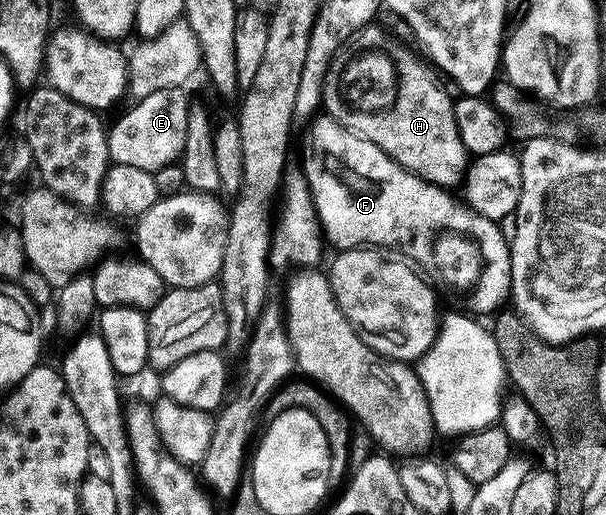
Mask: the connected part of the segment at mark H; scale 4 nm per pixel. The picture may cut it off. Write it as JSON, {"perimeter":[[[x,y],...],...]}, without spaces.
{"perimeter":[[[410,83],[402,85],[402,95],[406,99],[400,99],[400,85],[398,91],[394,91],[394,99],[390,103],[390,109],[384,111],[384,115],[368,115],[364,121],[360,119],[354,123],[360,113],[366,111],[366,105],[340,105],[342,109],[335,111],[332,116],[346,129],[351,129],[356,135],[368,139],[368,143],[374,143],[380,147],[397,165],[403,165],[410,173],[424,178],[430,184],[439,187],[451,187],[463,180],[468,168],[468,154],[462,140],[458,135],[458,128],[454,122],[454,101],[445,93],[441,84],[428,89],[428,105],[426,95],[422,91],[408,89]]]}

